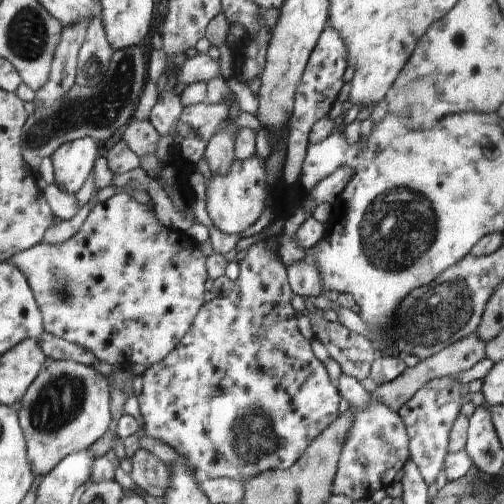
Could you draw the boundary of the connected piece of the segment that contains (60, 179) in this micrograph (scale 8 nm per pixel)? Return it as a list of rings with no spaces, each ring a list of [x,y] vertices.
[[[88,137],[62,145],[52,156],[56,184],[70,194],[80,192],[97,168],[101,145],[98,140]]]

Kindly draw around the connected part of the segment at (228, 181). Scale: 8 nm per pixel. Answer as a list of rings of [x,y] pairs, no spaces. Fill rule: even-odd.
[[[254,156],[248,160],[235,159],[232,172],[228,176],[214,175],[208,185],[207,208],[216,227],[228,234],[249,232],[251,224],[261,221],[266,211],[264,200],[264,180],[266,160]]]

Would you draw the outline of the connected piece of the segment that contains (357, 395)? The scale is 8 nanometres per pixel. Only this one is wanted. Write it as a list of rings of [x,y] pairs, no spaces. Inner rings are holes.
[[[342,373],[335,385],[341,398],[349,402],[353,426],[349,430],[350,442],[345,442],[346,454],[342,454],[342,466],[338,466],[334,494],[344,495],[354,501],[369,499],[376,490],[383,493],[384,488],[390,486],[394,476],[400,472],[402,464],[408,461],[410,438],[407,426],[398,412],[374,399],[357,378]]]

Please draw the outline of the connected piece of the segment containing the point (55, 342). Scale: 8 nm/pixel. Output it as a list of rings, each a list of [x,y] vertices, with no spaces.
[[[44,332],[42,338],[38,339],[46,356],[55,360],[74,360],[86,365],[93,365],[98,358],[90,350],[75,342],[70,342],[51,332]]]

